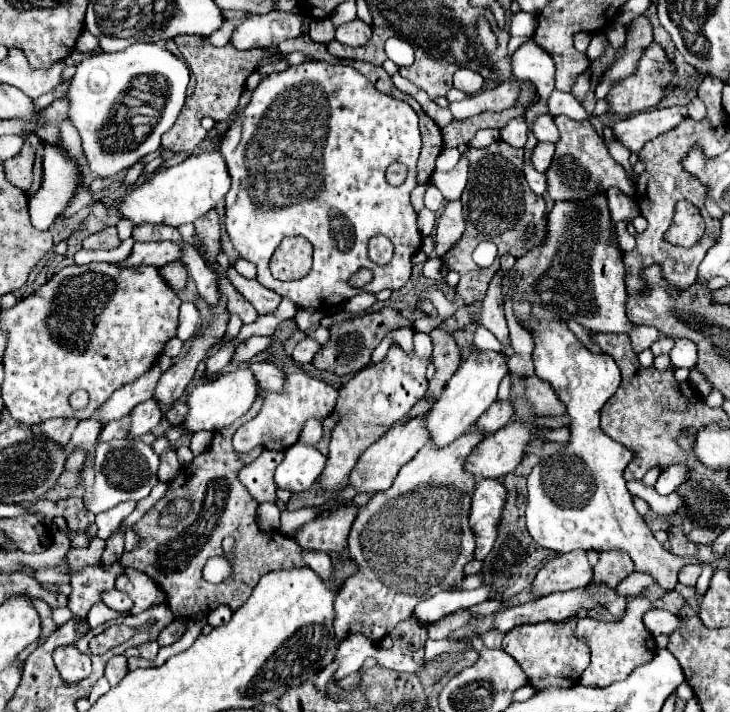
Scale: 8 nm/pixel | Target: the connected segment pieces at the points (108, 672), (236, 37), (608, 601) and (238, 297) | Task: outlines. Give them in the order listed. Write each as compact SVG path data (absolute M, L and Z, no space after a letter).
M122 654L110 659L106 665L104 676L108 678L108 682L112 686L118 686L120 680L126 676L126 672L128 672L128 660Z
M268 12L268 14L248 14L232 32L230 44L238 50L248 48L270 48L284 40L304 36L304 16L298 12Z
M594 586L594 588L584 588L584 590L578 588L578 590L568 590L568 592L554 592L554 594L548 594L544 598L538 598L538 600L532 600L532 602L502 610L496 616L496 628L500 632L510 632L512 628L522 626L522 624L538 624L538 622L546 622L546 620L558 622L558 620L566 620L566 618L574 616L576 610L582 608L582 606L590 610L590 608L594 608L598 604L604 604L614 618L622 618L624 612L626 612L626 602L628 602L628 598L618 596L612 588L606 588L606 586Z
M218 274L218 286L224 292L226 300L228 300L228 310L236 312L244 324L250 324L258 318L258 312L254 310L254 306L232 286L230 278L226 274Z

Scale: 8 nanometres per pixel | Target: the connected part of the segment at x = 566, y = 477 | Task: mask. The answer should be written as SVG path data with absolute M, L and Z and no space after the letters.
M536 318L536 326L530 328L530 334L536 344L532 354L536 376L554 386L572 418L568 448L538 462L528 476L526 520L530 536L540 546L558 554L574 550L626 552L632 558L636 572L650 574L662 590L674 590L682 566L702 563L693 557L680 558L666 552L652 536L648 524L636 512L624 480L624 470L634 458L634 452L610 440L600 428L600 410L618 390L620 368L612 356L592 354L560 318Z

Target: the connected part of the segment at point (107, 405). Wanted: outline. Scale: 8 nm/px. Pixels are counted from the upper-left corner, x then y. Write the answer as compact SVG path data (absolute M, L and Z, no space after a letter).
M158 362L150 372L142 374L136 382L122 386L122 390L116 390L100 408L98 408L98 418L102 424L108 424L112 420L120 420L122 416L128 416L132 408L140 402L146 402L152 398L156 382L160 378L160 366Z

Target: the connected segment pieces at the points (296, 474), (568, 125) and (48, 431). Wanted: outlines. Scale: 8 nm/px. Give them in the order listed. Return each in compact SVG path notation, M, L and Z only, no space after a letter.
M298 442L286 450L282 464L276 468L276 486L280 490L300 494L316 482L324 464L326 458L314 446Z
M556 116L554 122L560 132L560 140L556 142L556 154L546 172L548 194L554 202L590 200L608 186L616 186L620 190L634 190L634 182L628 178L626 170L610 156L604 140L598 136L590 120L576 122L568 116Z
M60 418L46 420L44 424L40 424L40 432L46 438L50 438L56 444L62 444L62 446L66 446L70 442L74 428L76 428L76 420L60 420Z

